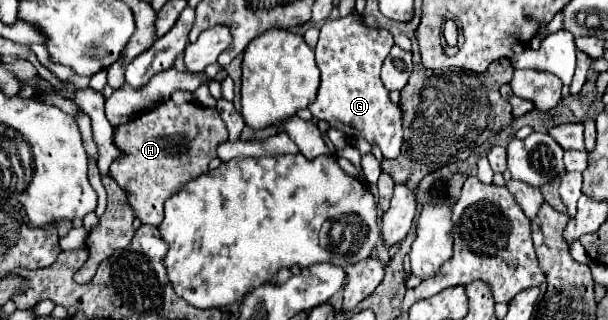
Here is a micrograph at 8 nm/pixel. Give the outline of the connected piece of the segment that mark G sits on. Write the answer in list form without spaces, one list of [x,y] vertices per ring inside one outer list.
[[[356,16],[326,20],[316,44],[316,62],[322,72],[322,82],[316,100],[308,106],[316,120],[328,122],[332,128],[342,130],[348,138],[366,138],[376,144],[384,158],[396,158],[402,150],[402,120],[398,104],[392,104],[388,90],[380,80],[380,68],[390,48],[394,46],[392,34],[384,28],[368,28]]]

